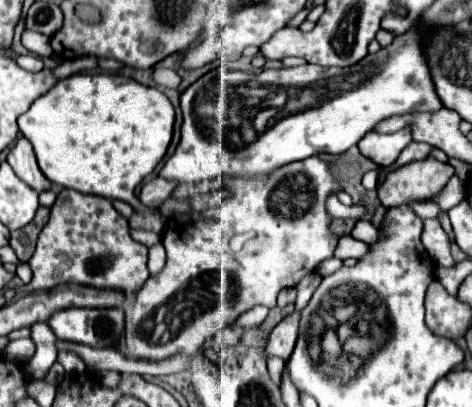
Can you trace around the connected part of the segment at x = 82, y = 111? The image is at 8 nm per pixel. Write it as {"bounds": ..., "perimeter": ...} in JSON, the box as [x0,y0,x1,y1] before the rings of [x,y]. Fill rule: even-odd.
{"bounds":[18,73,174,207],"perimeter":[[[80,73],[60,79],[18,117],[18,127],[34,145],[38,167],[54,183],[80,193],[120,199],[136,207],[134,189],[166,155],[174,127],[174,107],[156,87],[108,73]]]}

